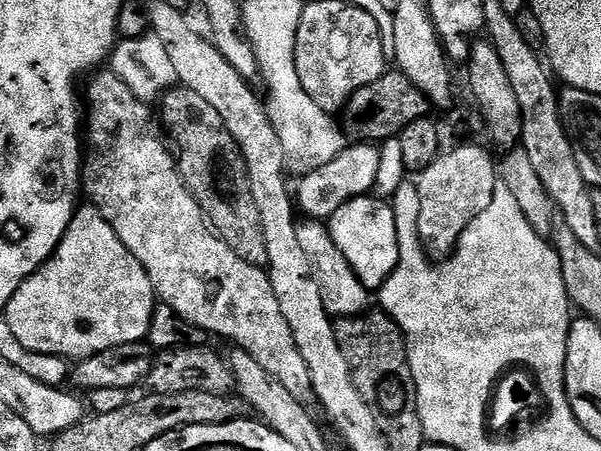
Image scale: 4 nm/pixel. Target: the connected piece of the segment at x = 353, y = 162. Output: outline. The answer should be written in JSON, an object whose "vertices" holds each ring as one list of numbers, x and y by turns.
{"vertices":[[354,142,346,146,345,151,335,157,335,161,304,176,298,182,301,184,295,187,295,203,300,214,318,221,327,221,347,201,369,195,377,183,377,174,381,171,381,155,377,149,372,143]]}

